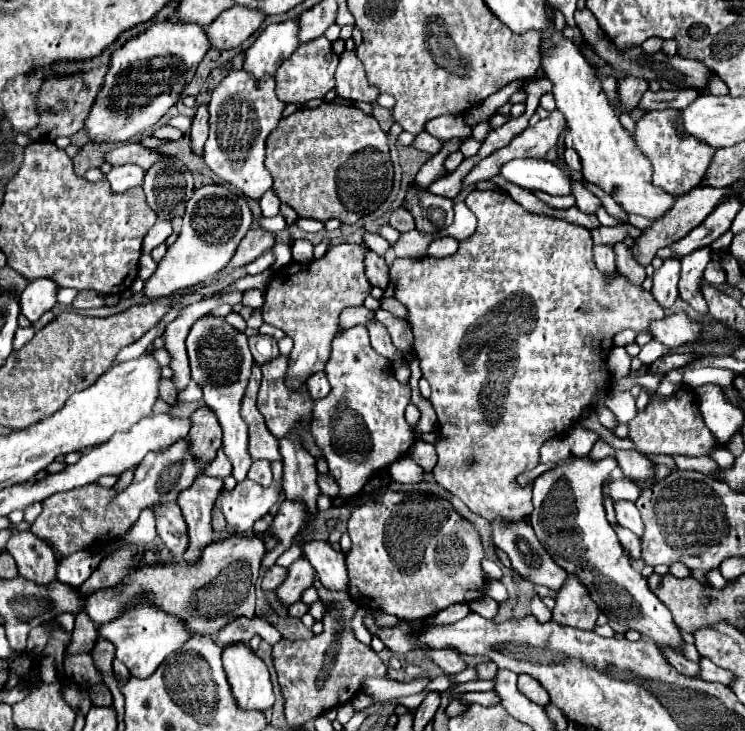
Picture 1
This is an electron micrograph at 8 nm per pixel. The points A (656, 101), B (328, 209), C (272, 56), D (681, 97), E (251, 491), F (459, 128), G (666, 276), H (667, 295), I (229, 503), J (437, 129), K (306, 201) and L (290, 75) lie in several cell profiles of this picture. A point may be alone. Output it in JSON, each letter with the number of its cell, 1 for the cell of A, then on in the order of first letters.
{"A":1,"B":2,"C":3,"D":1,"E":4,"F":5,"G":6,"H":6,"I":4,"J":5,"K":2,"L":7}

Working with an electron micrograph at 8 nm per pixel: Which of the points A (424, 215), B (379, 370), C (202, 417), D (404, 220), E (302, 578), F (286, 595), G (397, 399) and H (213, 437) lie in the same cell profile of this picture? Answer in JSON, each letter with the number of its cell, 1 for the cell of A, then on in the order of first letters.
{"A":1,"B":2,"C":3,"D":4,"E":5,"F":5,"G":2,"H":3}

